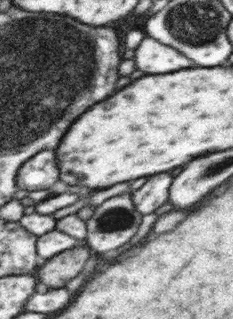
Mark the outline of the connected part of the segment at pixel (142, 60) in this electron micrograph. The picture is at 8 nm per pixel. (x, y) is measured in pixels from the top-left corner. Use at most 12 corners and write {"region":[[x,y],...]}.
{"region":[[146,35],[134,49],[144,75],[192,67],[184,55]]}

